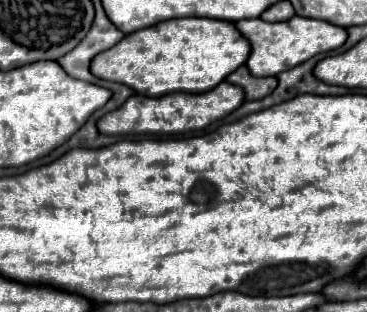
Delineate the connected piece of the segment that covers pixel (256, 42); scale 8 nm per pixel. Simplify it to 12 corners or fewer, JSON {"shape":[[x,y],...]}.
{"shape":[[293,16],[237,20],[253,76],[343,46],[345,28]]}

